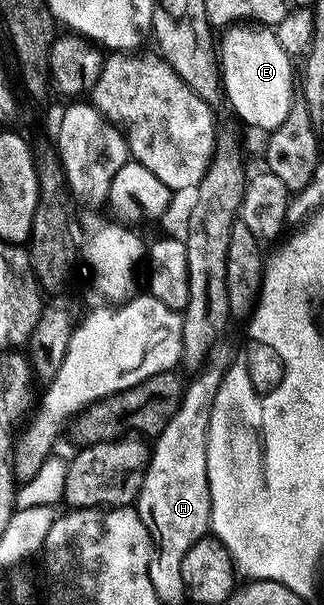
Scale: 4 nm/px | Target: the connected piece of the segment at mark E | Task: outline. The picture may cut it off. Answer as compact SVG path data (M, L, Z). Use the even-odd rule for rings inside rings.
M240 21L220 35L223 36L217 39L217 58L226 103L235 110L241 122L256 127L262 133L275 131L293 106L292 56L281 49L281 41L277 41L274 30L267 25Z

